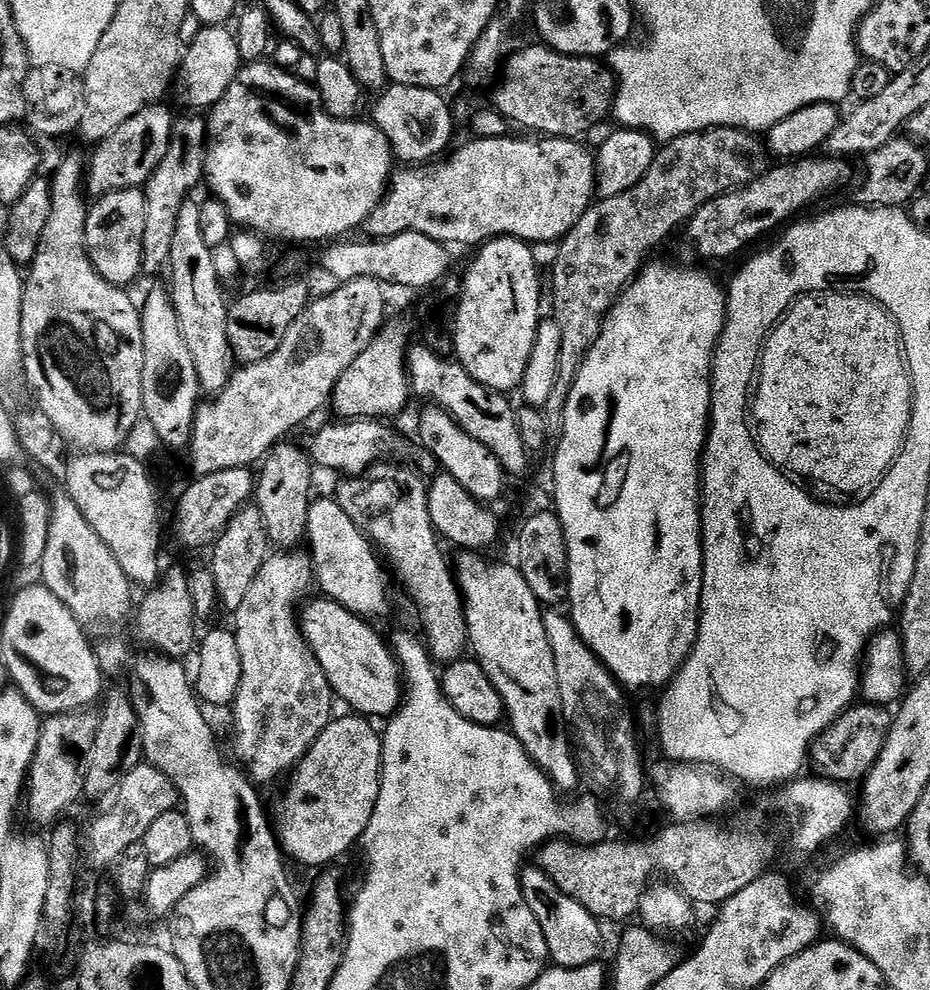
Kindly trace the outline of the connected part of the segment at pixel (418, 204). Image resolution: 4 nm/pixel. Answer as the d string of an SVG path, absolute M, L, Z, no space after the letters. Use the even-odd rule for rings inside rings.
M507 134L502 137L486 137L484 139L472 138L469 144L464 144L460 149L457 150L456 153L453 154L449 160L447 158L441 159L437 166L437 168L432 168L434 166L404 166L399 170L393 171L389 181L388 181L388 190L384 193L384 198L381 200L380 204L376 207L374 211L368 215L368 219L366 221L366 229L368 228L367 235L371 237L373 240L389 240L391 236L397 236L398 234L402 234L403 232L417 232L418 234L422 234L426 238L430 238L431 240L436 240L438 243L445 246L453 246L452 244L473 244L473 246L479 246L487 241L495 240L498 236L516 236L520 240L527 240L529 244L535 245L538 243L554 243L559 242L564 239L565 236L568 235L568 232L575 226L578 222L578 218L582 218L582 214L586 214L586 210L590 205L594 202L594 197L596 196L596 158L593 152L593 149L587 146L586 143L581 142L579 139L574 140L565 140L563 138L528 138L532 140L515 140L512 134Z

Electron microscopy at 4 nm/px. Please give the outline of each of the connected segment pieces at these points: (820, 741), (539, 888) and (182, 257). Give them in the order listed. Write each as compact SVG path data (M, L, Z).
M867 702L857 703L836 719L823 734L816 737L810 749L810 764L816 767L815 775L821 780L834 780L838 784L852 786L852 783L863 781L870 769L878 762L884 749L888 732L892 729L892 716L887 707Z
M525 866L520 869L520 885L526 906L534 910L534 918L538 918L538 926L542 926L542 934L546 934L548 959L557 968L577 968L587 964L597 963L600 957L601 921L586 910L574 898L562 894L558 886L538 866Z
M189 198L178 214L178 227L174 230L167 271L172 272L172 301L182 326L182 336L186 338L186 346L190 349L190 358L194 358L194 370L198 370L201 393L204 394L221 392L230 382L234 371L232 351L226 334L229 301L224 300L220 272L212 256L215 256L214 249L206 246L206 237L202 234L200 204Z

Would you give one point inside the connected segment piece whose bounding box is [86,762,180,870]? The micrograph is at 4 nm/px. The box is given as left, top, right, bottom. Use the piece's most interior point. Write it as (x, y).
(146, 793)

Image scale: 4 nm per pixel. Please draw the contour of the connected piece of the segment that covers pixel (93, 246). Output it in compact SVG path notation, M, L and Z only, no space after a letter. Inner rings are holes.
M127 188L121 192L109 192L97 199L88 209L86 218L86 238L84 245L90 262L111 284L128 286L135 276L141 275L142 238L146 234L146 197L139 188Z

